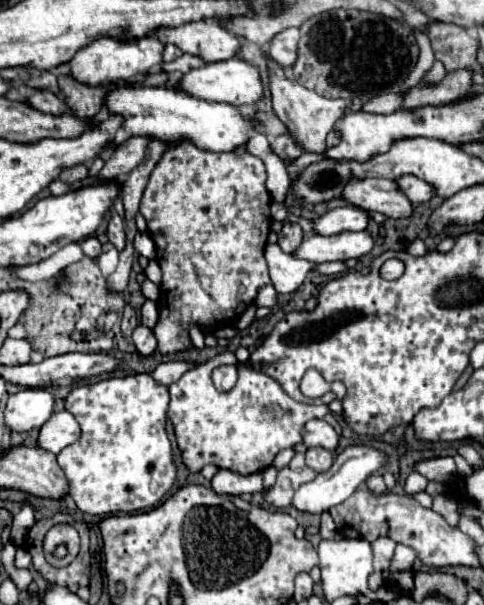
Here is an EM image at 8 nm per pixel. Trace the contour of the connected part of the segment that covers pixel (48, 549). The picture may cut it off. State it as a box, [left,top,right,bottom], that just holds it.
[43,525,80,568]

